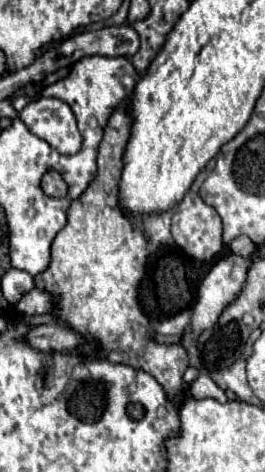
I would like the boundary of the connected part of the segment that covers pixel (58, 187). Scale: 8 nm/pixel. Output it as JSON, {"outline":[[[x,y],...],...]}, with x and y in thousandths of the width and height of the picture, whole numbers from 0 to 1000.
{"outline":[[[204,360],[181,362],[158,377],[155,396],[166,409],[189,417],[249,417],[257,392],[234,373]]]}

